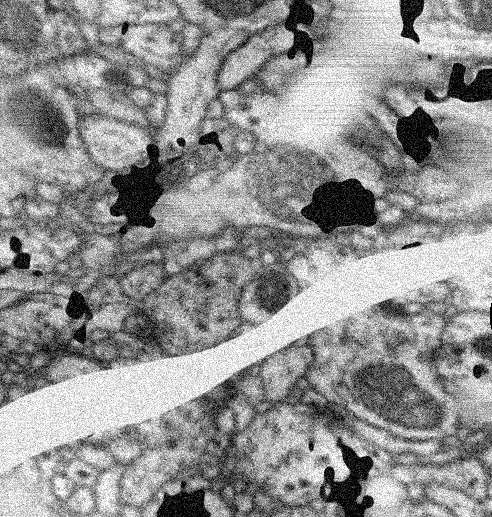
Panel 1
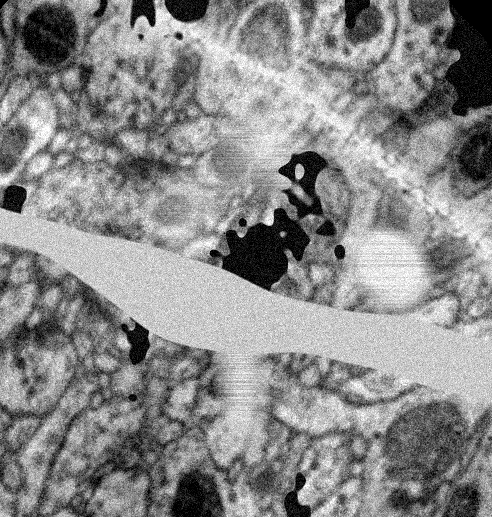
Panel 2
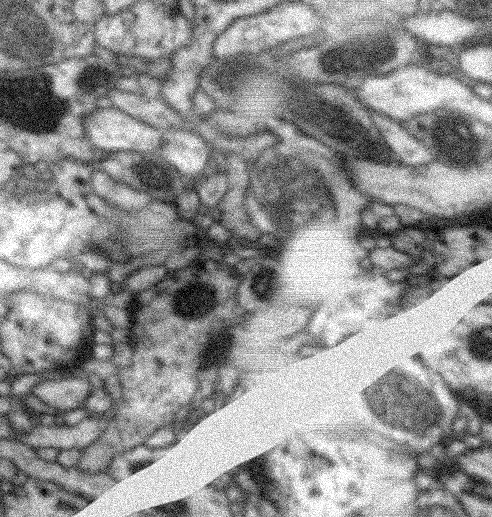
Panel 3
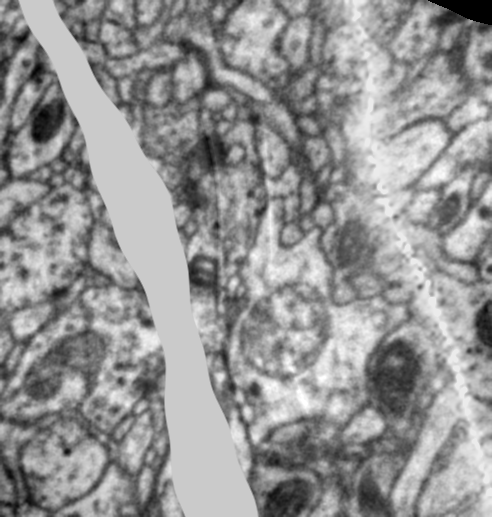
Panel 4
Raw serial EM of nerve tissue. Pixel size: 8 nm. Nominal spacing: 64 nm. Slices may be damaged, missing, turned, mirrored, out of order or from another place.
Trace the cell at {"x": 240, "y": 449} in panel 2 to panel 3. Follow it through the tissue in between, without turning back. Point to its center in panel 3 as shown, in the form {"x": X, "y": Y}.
{"x": 110, "y": 130}

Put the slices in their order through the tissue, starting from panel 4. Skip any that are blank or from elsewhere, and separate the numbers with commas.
4, 1, 2, 3

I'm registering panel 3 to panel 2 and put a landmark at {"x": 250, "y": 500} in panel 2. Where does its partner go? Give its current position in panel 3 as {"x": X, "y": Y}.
{"x": 77, "y": 74}

